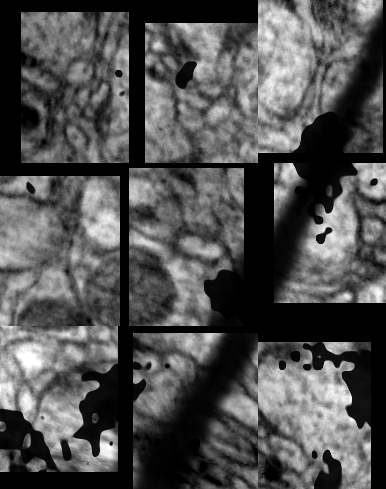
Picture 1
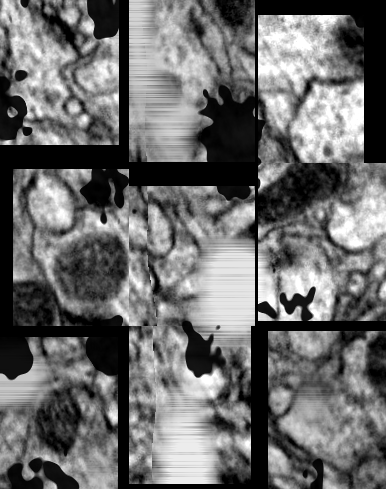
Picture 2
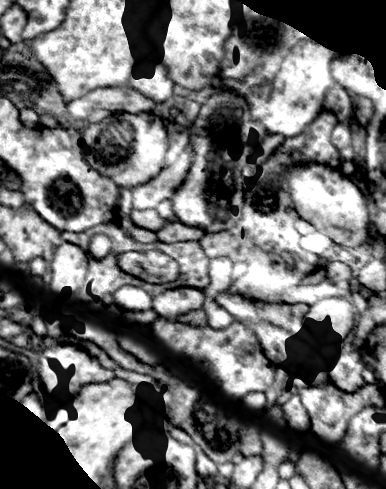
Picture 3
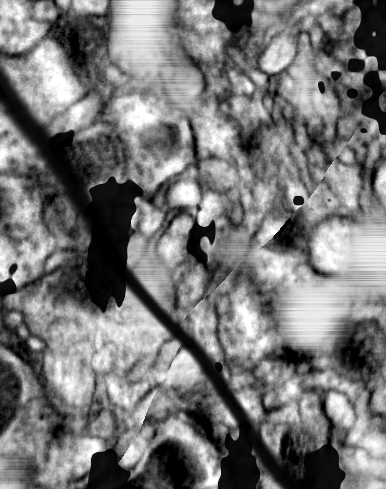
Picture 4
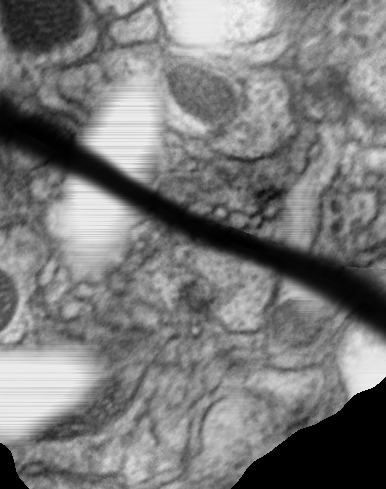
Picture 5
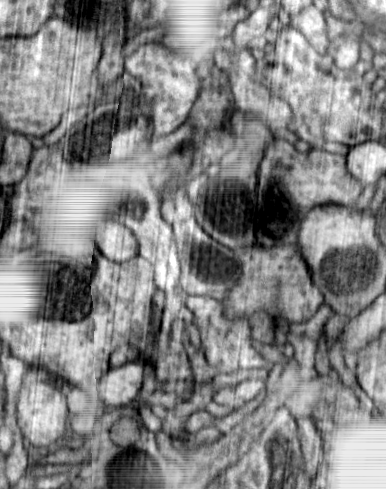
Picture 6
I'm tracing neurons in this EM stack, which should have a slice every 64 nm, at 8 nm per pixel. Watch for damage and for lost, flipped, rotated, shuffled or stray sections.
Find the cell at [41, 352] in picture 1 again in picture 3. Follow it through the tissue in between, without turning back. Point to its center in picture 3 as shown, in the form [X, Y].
[246, 472]

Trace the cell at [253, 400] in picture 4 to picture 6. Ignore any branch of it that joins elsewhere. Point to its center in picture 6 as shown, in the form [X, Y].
[226, 344]

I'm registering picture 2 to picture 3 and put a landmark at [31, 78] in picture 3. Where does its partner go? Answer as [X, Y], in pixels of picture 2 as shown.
[231, 0]

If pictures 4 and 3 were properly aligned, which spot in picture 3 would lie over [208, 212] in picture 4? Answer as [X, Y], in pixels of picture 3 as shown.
[106, 276]

